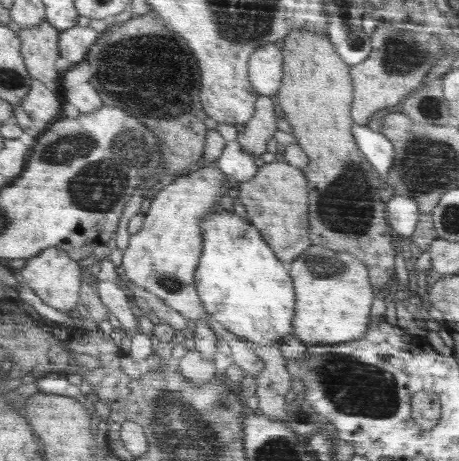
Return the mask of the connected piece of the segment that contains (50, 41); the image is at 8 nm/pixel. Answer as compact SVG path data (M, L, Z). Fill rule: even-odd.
M45 20L38 27L21 30L19 34L23 38L24 60L33 77L50 87L59 85L62 71L58 69L58 59L63 57L60 29Z

